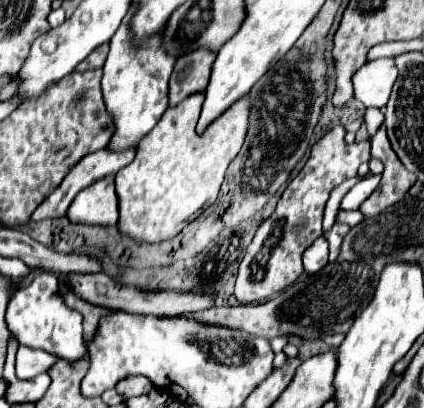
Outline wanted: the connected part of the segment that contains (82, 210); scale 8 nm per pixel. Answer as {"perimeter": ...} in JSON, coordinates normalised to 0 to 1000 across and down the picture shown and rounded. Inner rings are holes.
{"perimeter":[[[245,434],[231,449],[217,449],[208,463],[193,463],[170,502],[160,507],[165,542],[198,551],[250,551],[269,556],[278,542],[278,493],[269,468],[269,434]]]}

